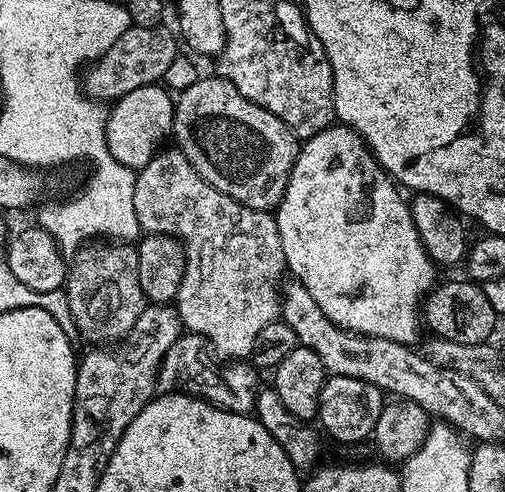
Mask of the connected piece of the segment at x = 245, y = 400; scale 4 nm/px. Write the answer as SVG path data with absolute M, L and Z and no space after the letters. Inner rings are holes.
M184 332L169 347L163 356L163 362L159 364L159 374L155 380L155 388L159 393L187 393L191 397L201 397L211 405L217 405L220 409L231 409L235 413L250 414L255 408L256 374L252 366L247 363L235 363L231 369L231 381L226 381L215 370L211 362L212 354L209 352L207 341L196 333Z

